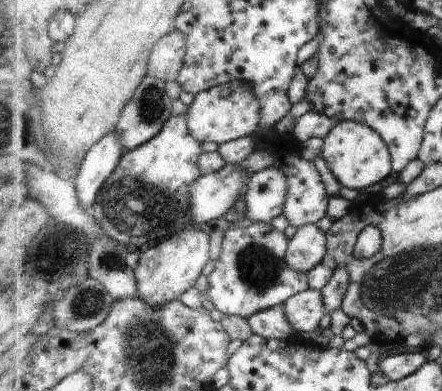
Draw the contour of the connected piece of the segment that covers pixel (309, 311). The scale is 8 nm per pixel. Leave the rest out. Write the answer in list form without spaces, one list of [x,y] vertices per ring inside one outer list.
[[[310,288],[285,301],[289,318],[297,332],[305,335],[307,331],[319,331],[320,321],[332,313],[327,308],[323,290]]]

